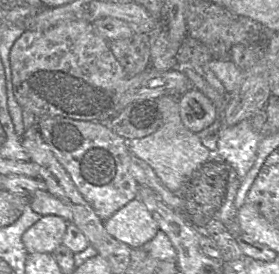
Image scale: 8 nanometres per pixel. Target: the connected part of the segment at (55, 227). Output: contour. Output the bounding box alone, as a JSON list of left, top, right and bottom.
[22,215,68,254]

